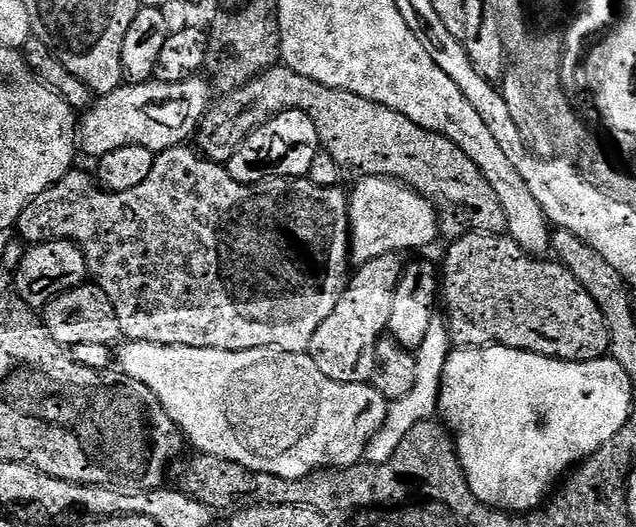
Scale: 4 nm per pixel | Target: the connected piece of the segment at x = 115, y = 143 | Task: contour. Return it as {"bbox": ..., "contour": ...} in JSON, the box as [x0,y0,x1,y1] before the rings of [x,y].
{"bbox":[79,76,211,159],"contour":[[[196,76],[179,83],[163,83],[156,79],[122,83],[115,91],[98,96],[79,117],[80,152],[96,159],[107,155],[107,151],[138,145],[147,147],[156,155],[165,149],[186,144],[196,134],[197,126],[211,104],[210,82],[201,80]]]}

